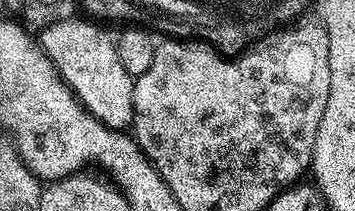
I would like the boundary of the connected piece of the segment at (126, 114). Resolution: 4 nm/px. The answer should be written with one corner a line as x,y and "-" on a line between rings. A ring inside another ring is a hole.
83,20
56,21
44,34
39,34
38,40
44,54
52,60
56,70
64,78
64,83
70,86
73,93
80,100
80,104
85,109
89,109
102,124
109,125
111,129
127,130
132,124
132,116
134,115
134,95
132,94
134,78
130,76
126,71
126,67
122,67
121,61
118,60
118,51
116,50
113,34
110,35
106,30
99,29
99,27
104,27
93,23
91,20

